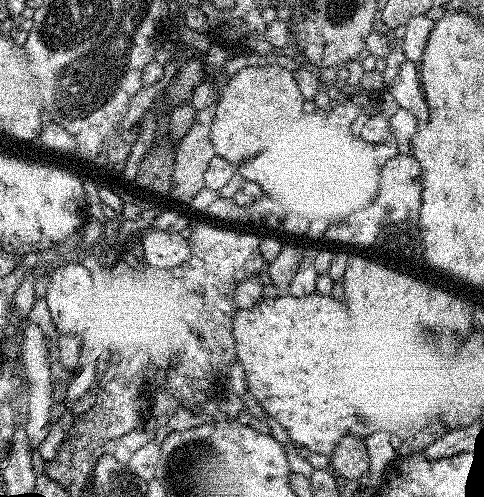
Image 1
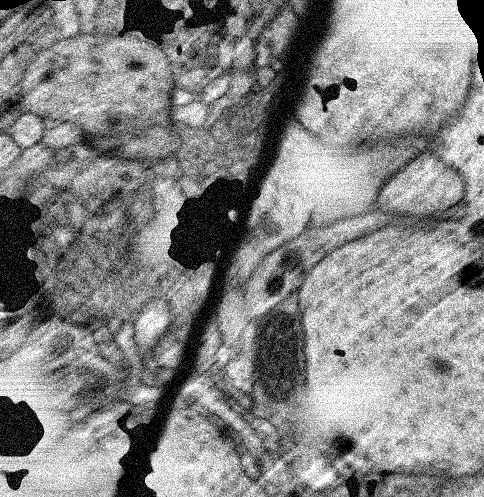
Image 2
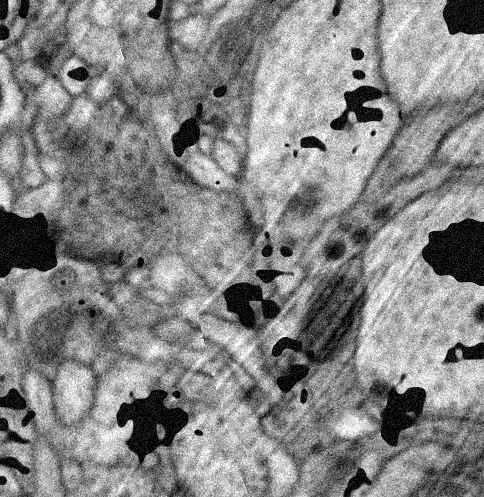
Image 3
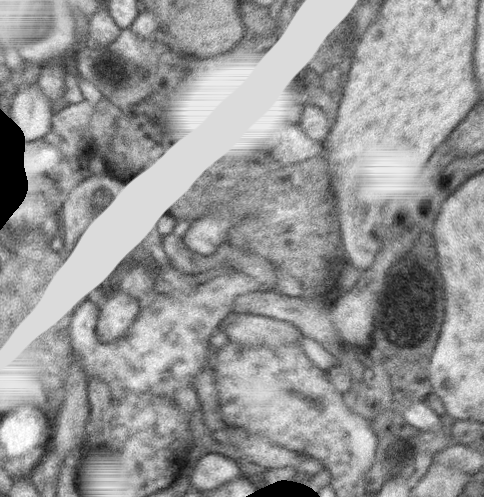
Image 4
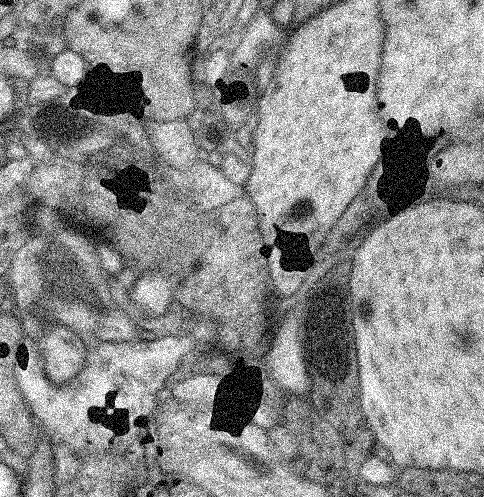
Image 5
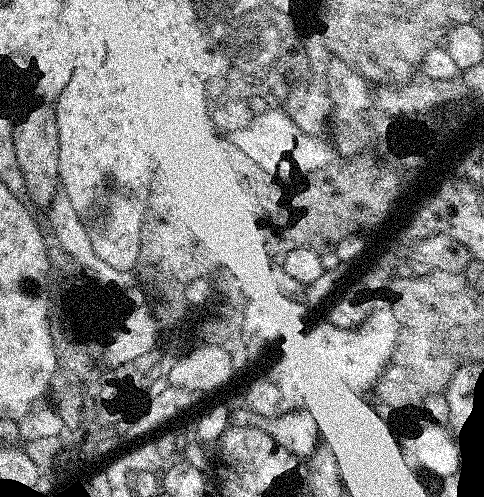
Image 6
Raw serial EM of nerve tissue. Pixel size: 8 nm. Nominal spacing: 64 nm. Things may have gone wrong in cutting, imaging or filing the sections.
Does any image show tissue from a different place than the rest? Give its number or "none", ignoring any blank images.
1

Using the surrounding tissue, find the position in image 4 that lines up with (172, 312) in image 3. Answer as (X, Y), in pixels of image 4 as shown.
(216, 260)

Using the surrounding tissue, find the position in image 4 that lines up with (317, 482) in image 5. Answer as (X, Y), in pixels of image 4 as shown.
(362, 416)

